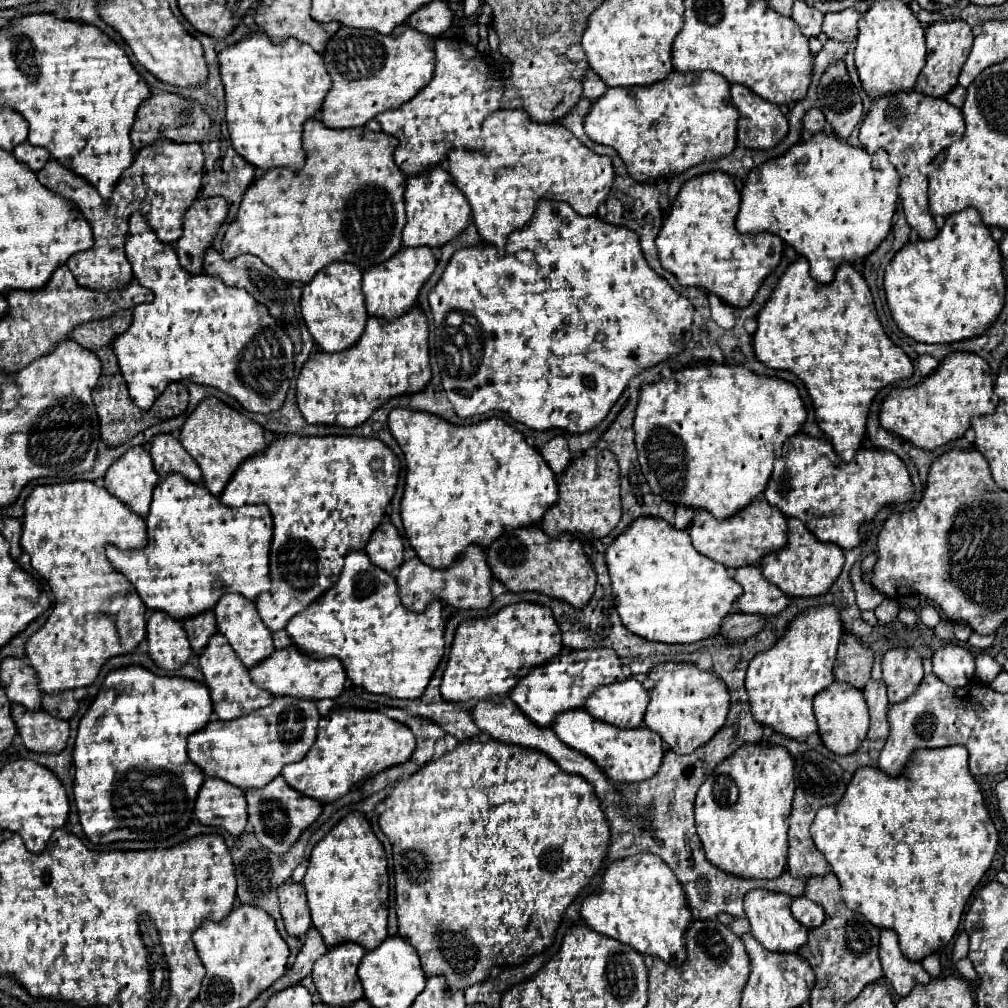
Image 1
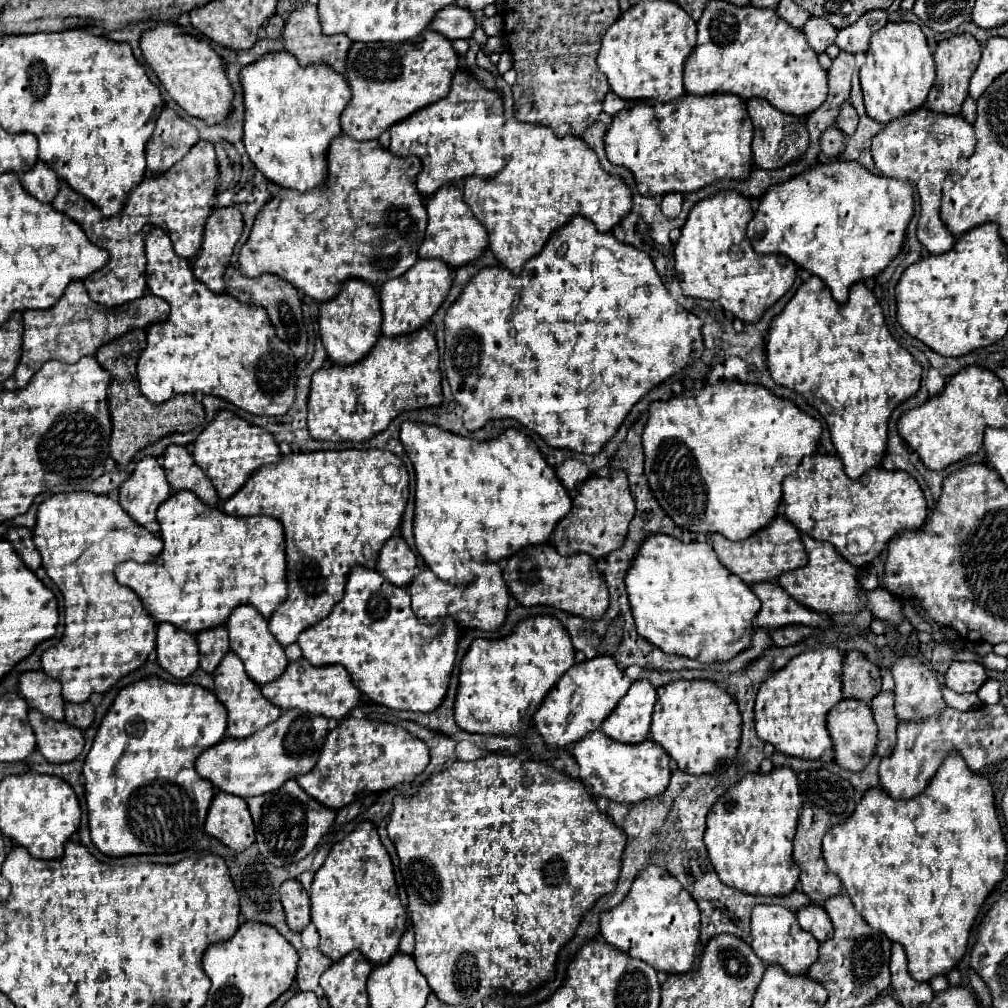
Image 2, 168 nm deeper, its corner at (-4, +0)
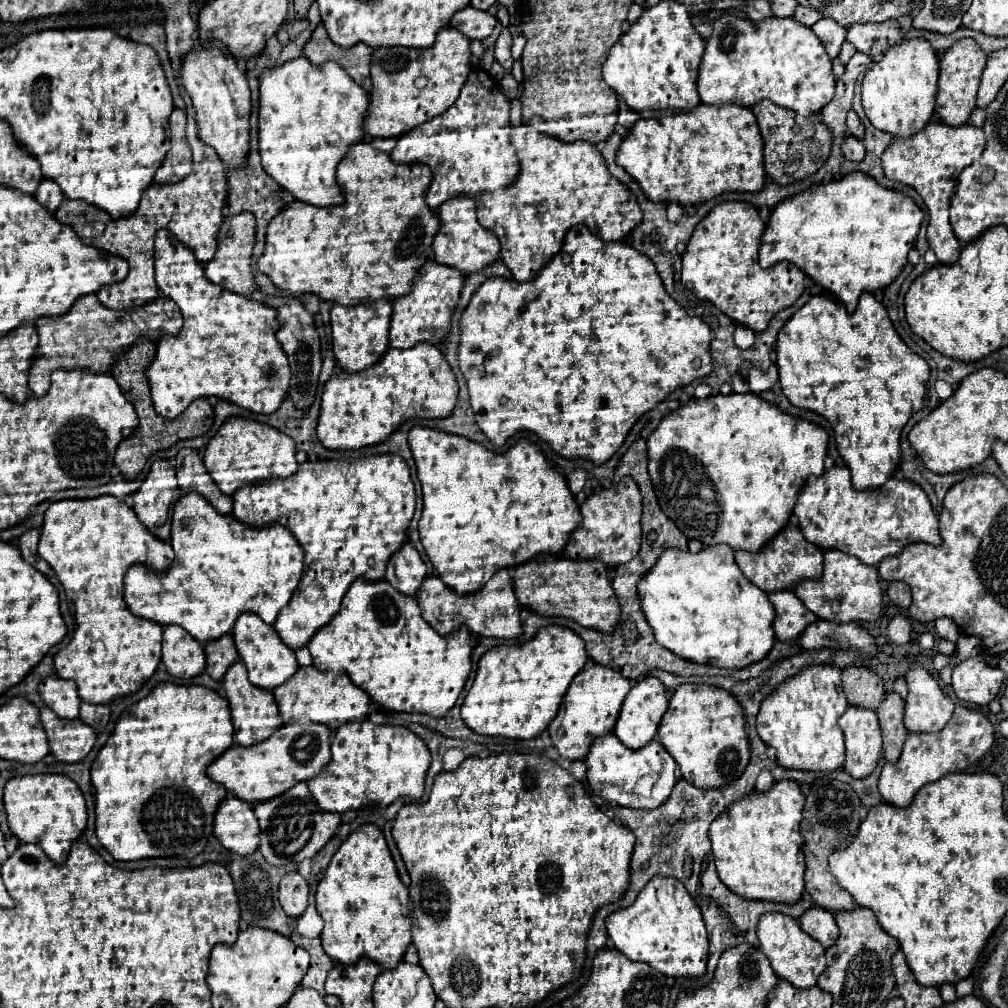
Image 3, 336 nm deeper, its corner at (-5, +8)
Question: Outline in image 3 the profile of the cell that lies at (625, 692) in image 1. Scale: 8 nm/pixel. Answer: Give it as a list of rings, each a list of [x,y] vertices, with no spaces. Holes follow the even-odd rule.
[[[645,677],[627,693],[613,733],[627,747],[639,749],[655,737],[657,725],[665,711],[665,685],[657,677]]]

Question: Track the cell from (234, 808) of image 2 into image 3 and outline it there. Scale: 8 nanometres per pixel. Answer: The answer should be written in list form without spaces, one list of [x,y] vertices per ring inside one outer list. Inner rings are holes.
[[[227,797],[217,807],[213,833],[221,845],[233,853],[249,855],[259,847],[259,823],[249,803]]]

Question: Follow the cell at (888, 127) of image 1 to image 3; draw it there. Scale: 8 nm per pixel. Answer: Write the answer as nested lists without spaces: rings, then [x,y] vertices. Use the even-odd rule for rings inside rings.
[[[929,121],[929,125],[925,125],[925,129],[921,129],[913,137],[893,137],[881,157],[883,171],[889,179],[897,179],[901,183],[911,185],[923,197],[929,209],[927,241],[929,247],[935,251],[939,263],[953,263],[959,259],[961,243],[957,241],[949,225],[949,199],[955,191],[955,183],[961,169],[971,165],[983,153],[983,149],[985,135],[979,127],[965,123],[953,129],[951,125],[943,125],[941,121]]]

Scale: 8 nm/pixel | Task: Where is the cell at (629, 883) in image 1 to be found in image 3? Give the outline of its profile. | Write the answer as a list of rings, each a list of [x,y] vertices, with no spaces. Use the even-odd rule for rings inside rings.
[[[653,877],[635,903],[611,913],[605,925],[615,949],[631,961],[645,961],[667,977],[699,977],[705,973],[709,951],[705,923],[697,903],[675,877]]]

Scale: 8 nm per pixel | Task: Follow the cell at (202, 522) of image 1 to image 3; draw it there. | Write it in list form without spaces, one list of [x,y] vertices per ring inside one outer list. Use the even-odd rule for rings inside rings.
[[[187,493],[177,501],[171,517],[171,545],[175,559],[165,573],[157,573],[145,565],[129,567],[125,575],[125,603],[137,617],[151,619],[159,625],[181,625],[199,643],[229,633],[243,611],[253,611],[265,623],[273,623],[277,613],[289,603],[303,573],[303,549],[287,527],[245,525],[233,515],[217,513],[199,493]]]

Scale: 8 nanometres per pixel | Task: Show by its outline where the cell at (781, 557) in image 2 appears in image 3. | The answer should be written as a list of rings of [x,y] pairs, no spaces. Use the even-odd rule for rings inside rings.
[[[787,523],[763,549],[757,553],[735,551],[735,559],[743,575],[763,591],[793,589],[799,579],[819,579],[823,571],[823,551],[817,545],[805,541],[801,529],[795,523]]]

